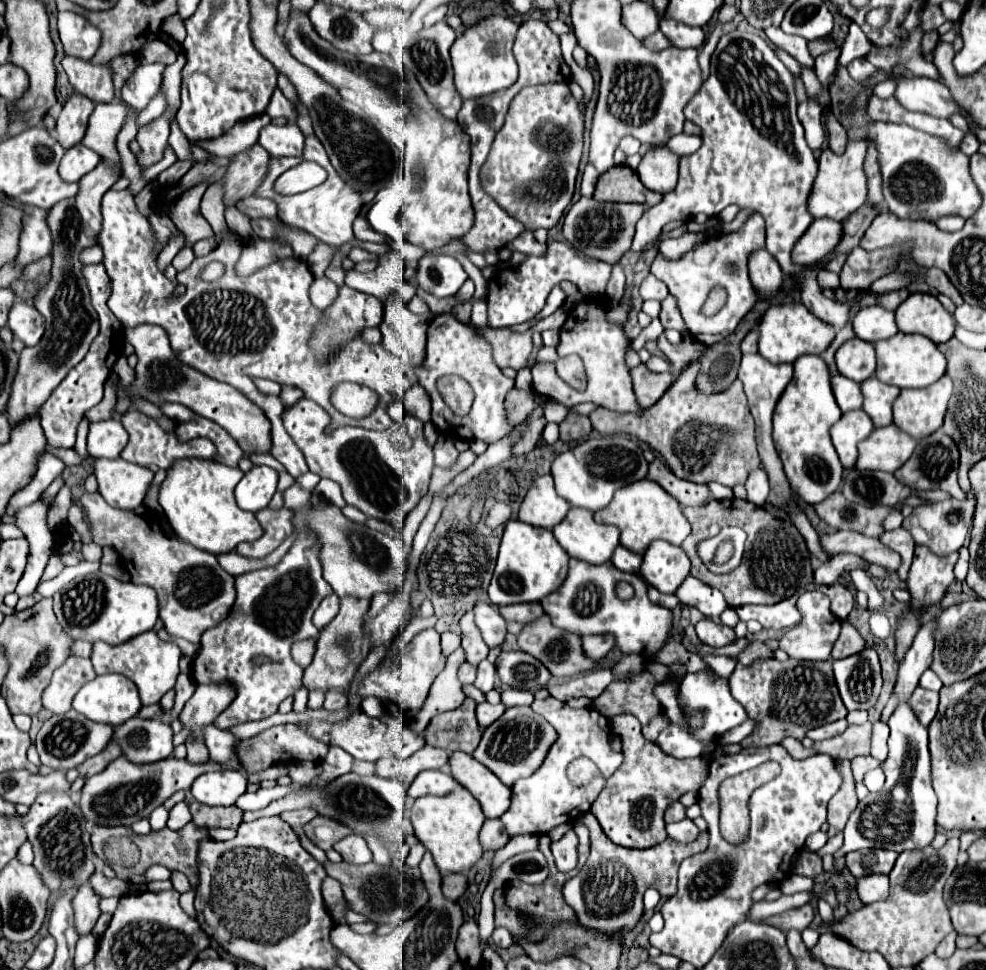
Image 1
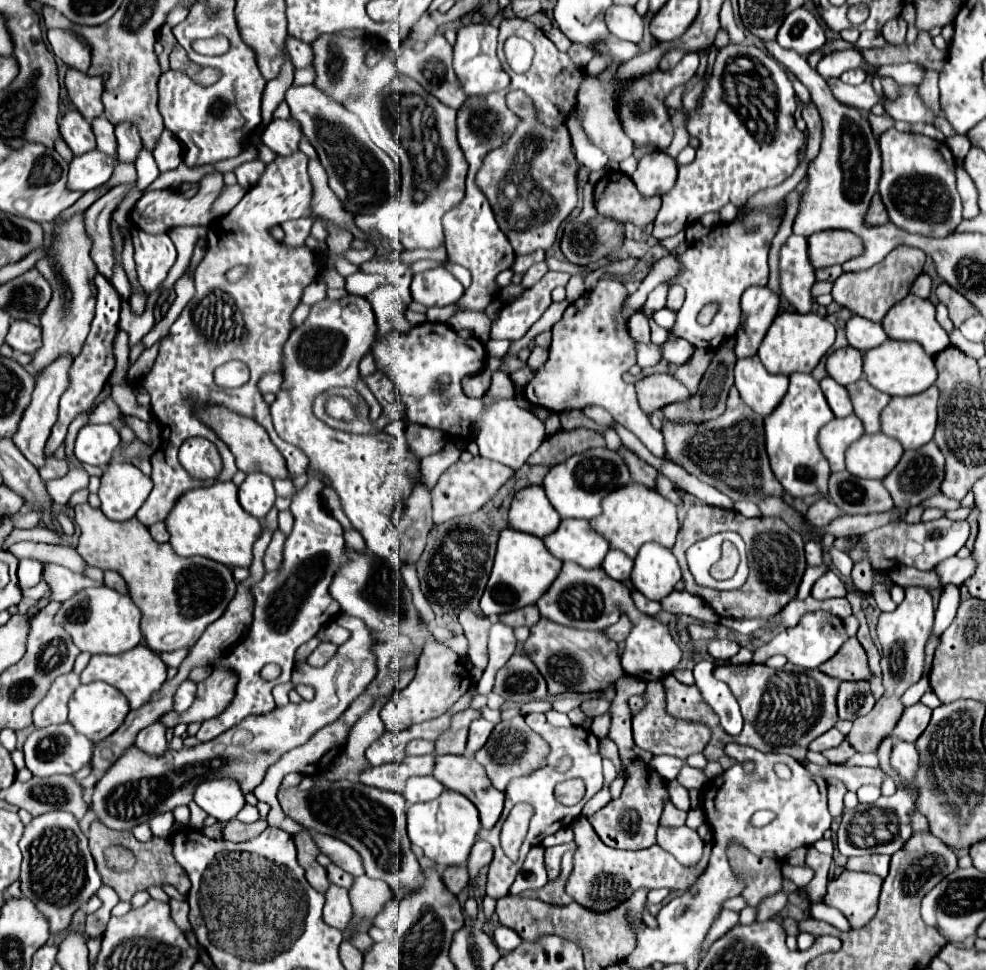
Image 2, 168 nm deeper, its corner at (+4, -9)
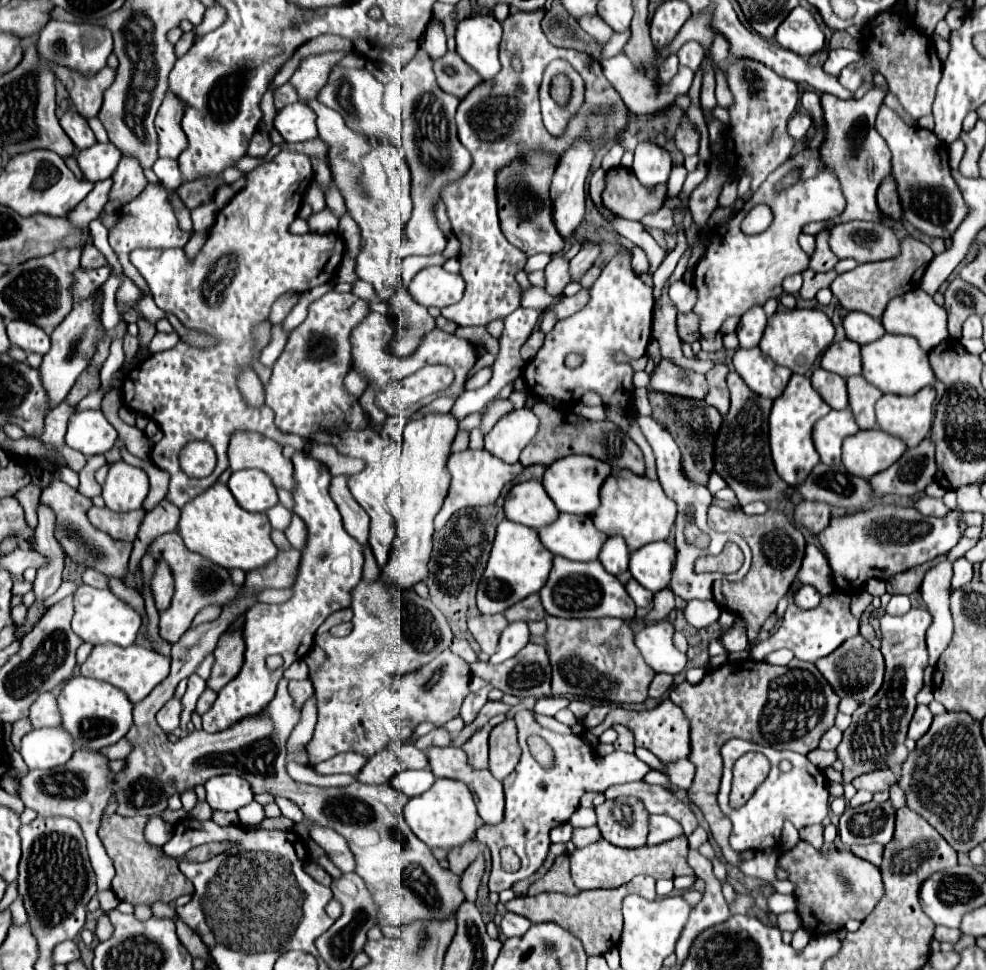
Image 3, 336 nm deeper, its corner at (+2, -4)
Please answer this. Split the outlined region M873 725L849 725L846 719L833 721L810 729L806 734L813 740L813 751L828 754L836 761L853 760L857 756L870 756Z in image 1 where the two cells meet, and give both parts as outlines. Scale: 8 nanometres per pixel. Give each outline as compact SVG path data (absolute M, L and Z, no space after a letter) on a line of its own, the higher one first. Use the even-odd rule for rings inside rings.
M841 719L810 729L806 736L813 740L813 742L830 739L830 737L835 737L843 733L847 729L847 726L849 726L849 722L846 719Z
M866 722L862 725L849 725L847 729L830 739L813 743L813 751L828 754L836 761L853 760L857 756L870 756L873 725Z

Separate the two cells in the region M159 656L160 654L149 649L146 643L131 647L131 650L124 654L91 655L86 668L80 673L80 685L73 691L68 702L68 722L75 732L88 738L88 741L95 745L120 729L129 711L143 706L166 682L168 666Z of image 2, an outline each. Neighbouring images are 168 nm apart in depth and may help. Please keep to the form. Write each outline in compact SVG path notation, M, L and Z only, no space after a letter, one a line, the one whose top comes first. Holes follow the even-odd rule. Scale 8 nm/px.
M146 643L131 647L131 650L124 654L91 655L86 668L80 673L80 685L95 681L106 682L125 696L131 709L140 708L166 682L168 666L159 656L160 654L149 649Z
M95 681L89 684L79 685L73 691L68 702L68 722L79 735L88 738L92 744L105 741L105 738L120 729L131 708L129 701L121 695L113 686L106 682Z

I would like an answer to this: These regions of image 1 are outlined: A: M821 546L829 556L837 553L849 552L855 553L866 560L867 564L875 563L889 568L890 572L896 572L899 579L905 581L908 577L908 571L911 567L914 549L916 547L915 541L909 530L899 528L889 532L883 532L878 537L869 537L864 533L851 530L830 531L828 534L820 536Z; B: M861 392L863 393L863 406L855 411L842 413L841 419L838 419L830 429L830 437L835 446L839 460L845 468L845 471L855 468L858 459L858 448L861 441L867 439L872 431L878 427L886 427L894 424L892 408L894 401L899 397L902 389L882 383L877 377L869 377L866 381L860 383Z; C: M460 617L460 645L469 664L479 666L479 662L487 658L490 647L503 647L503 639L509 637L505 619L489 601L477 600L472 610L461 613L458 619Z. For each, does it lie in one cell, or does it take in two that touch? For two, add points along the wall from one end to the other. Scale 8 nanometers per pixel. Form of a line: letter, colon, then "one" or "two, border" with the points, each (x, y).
A: two, border (880, 538), (883, 543), (900, 557), (901, 562), (896, 571)
B: two, border (862, 407), (862, 410), (876, 427)
C: two, border (472, 610), (474, 624), (489, 647)

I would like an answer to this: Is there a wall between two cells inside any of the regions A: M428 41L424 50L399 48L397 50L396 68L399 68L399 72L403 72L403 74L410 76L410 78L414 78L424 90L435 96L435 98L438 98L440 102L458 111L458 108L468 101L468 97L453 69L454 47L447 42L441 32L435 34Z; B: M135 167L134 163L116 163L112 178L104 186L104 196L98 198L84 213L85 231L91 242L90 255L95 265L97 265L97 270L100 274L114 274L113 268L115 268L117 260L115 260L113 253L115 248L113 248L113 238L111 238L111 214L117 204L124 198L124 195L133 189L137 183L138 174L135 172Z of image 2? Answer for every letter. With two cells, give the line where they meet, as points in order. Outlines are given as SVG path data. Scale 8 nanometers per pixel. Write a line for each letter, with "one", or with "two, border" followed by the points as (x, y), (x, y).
A: one
B: two, border (134, 184), (132, 182), (120, 184), (105, 190)

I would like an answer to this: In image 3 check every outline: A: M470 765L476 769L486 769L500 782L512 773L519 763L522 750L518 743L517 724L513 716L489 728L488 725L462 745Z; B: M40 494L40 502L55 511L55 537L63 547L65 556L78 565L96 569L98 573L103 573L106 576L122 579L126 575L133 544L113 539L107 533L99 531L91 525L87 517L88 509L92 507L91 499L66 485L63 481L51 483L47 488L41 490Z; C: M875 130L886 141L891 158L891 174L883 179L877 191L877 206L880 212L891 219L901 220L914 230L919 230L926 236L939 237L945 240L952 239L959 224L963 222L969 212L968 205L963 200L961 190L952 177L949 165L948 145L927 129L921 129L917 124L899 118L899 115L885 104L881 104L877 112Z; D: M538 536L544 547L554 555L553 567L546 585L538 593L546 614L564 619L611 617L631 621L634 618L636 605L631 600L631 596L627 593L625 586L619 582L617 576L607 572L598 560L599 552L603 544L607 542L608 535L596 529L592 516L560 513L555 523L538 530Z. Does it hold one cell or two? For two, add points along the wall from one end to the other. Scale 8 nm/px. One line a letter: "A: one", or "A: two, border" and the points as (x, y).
A: two, border (491, 728), (487, 737), (488, 767)
B: one
C: two, border (891, 174), (900, 204), (901, 220)
D: two, border (554, 556), (564, 556), (570, 560), (578, 561), (597, 560)

